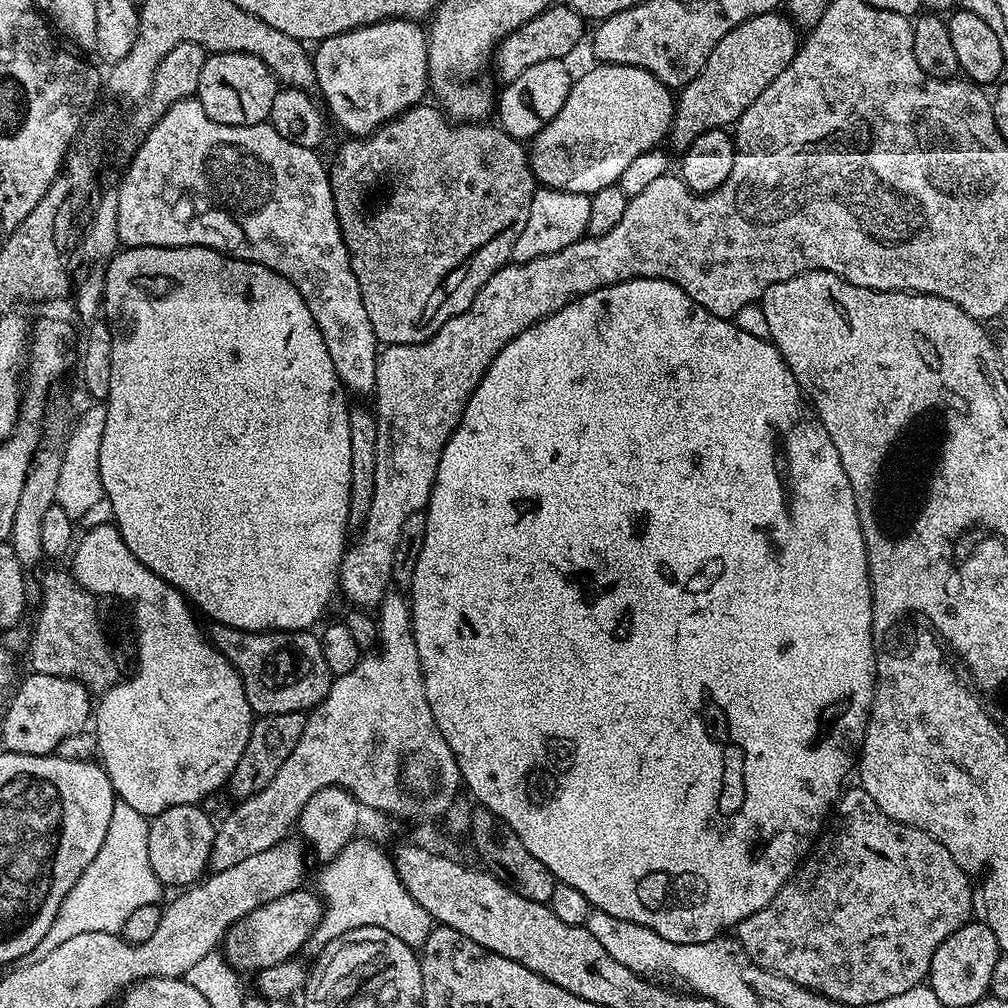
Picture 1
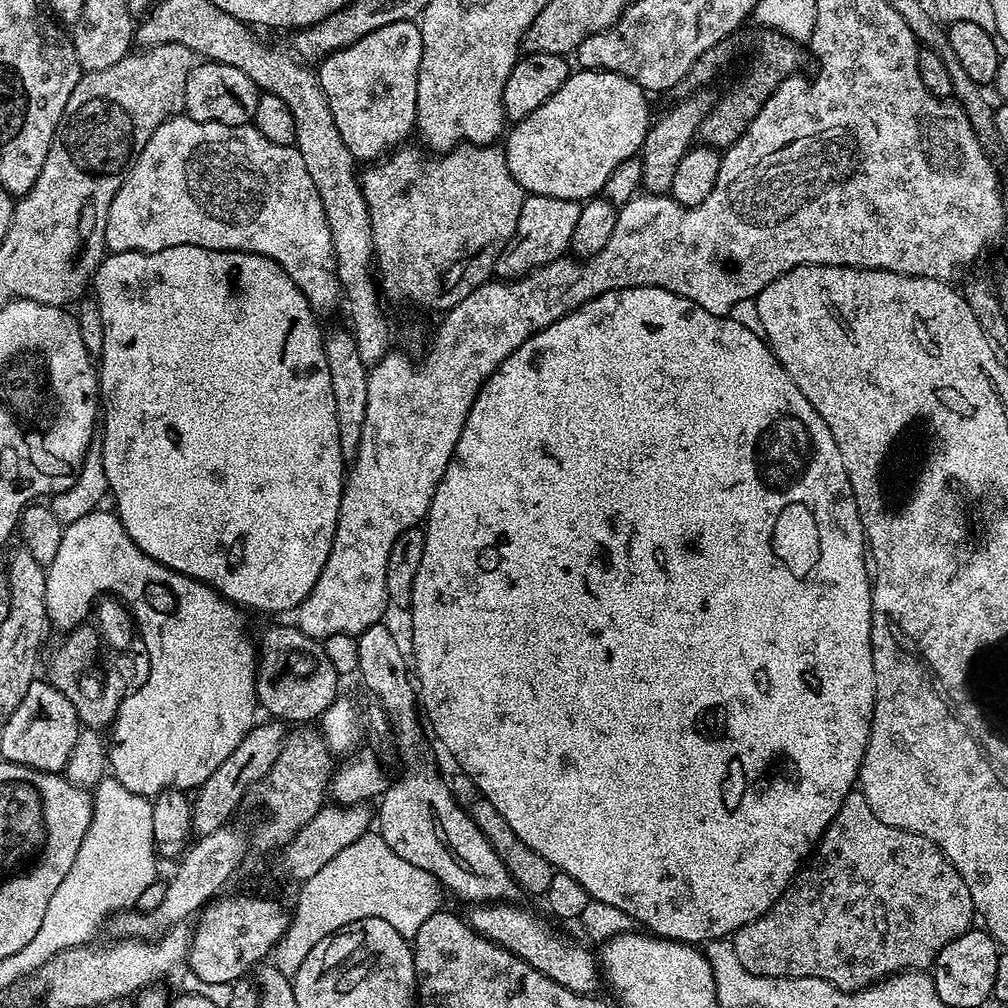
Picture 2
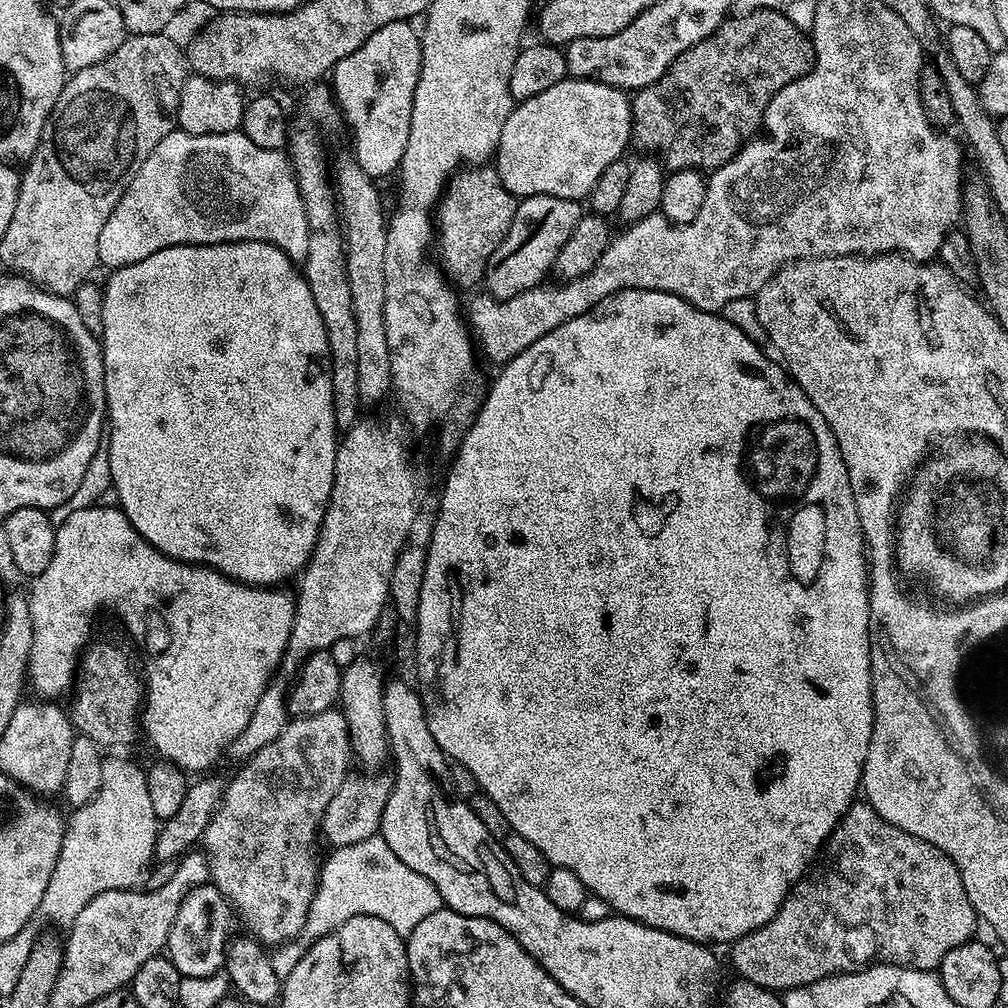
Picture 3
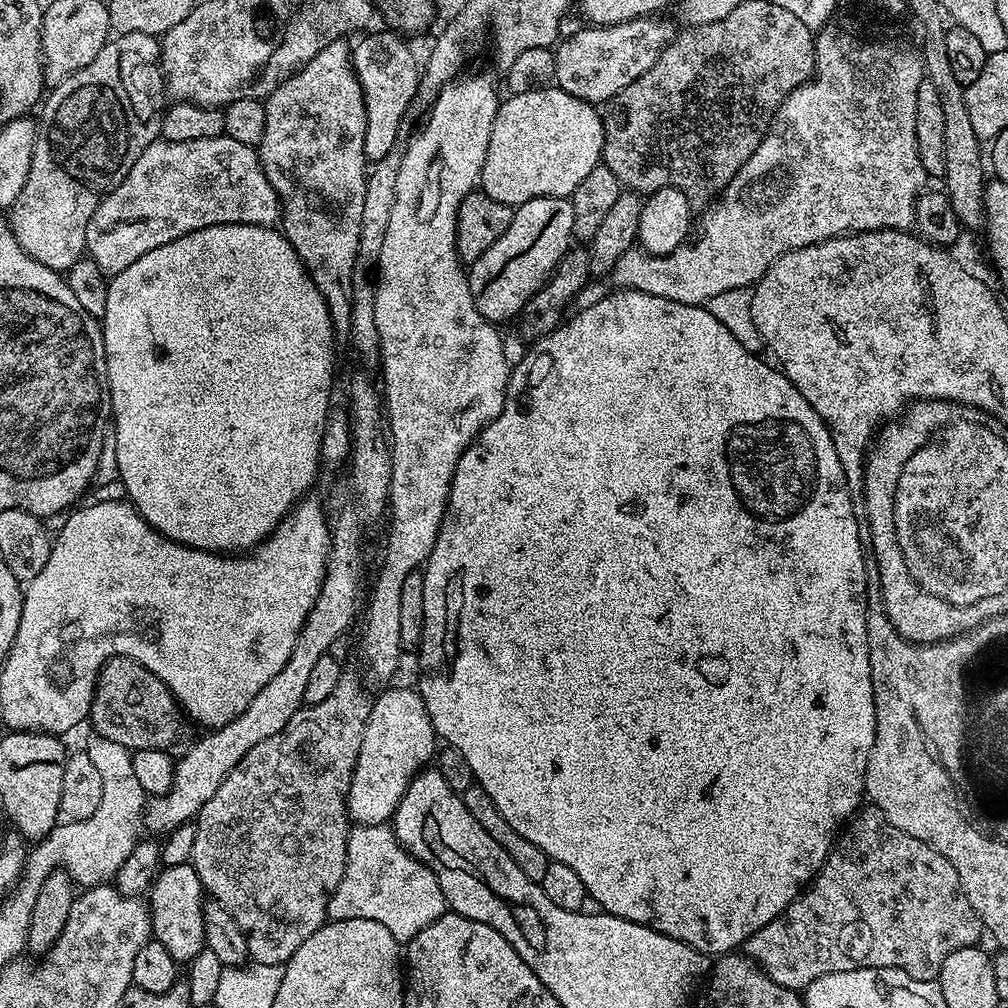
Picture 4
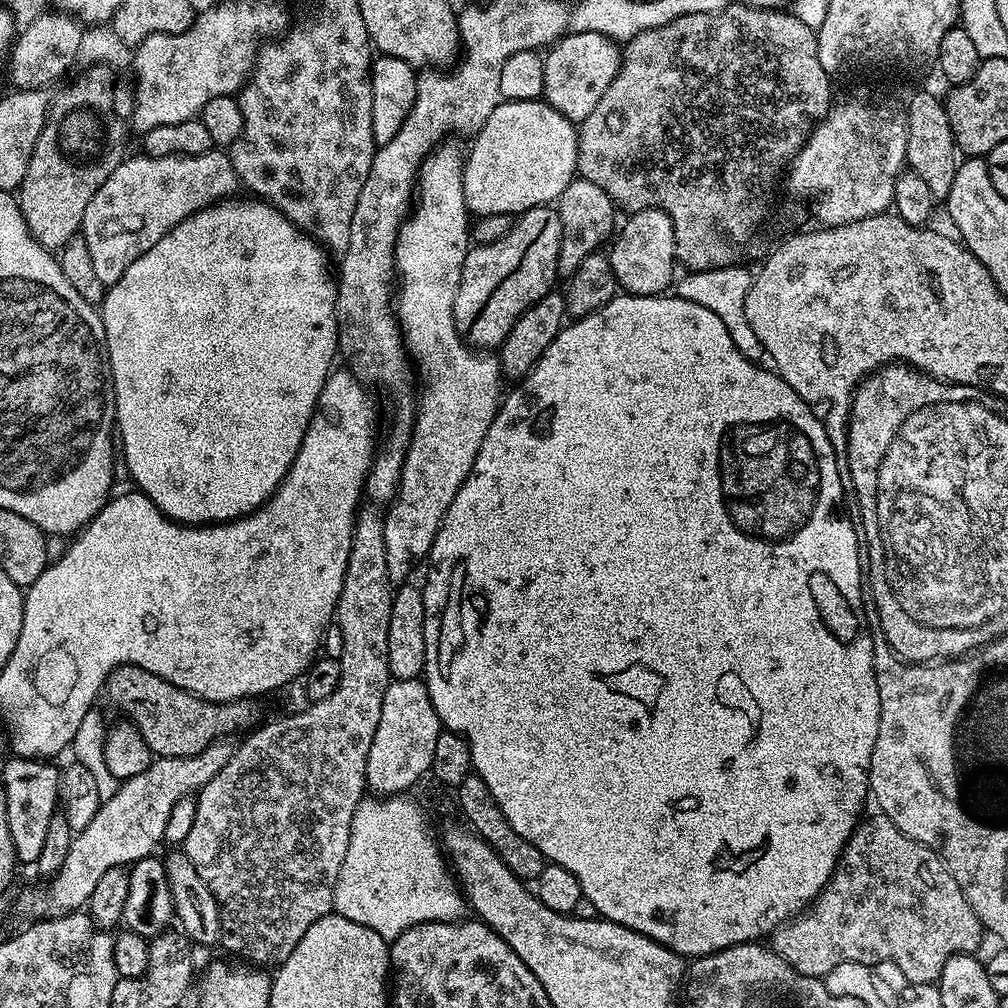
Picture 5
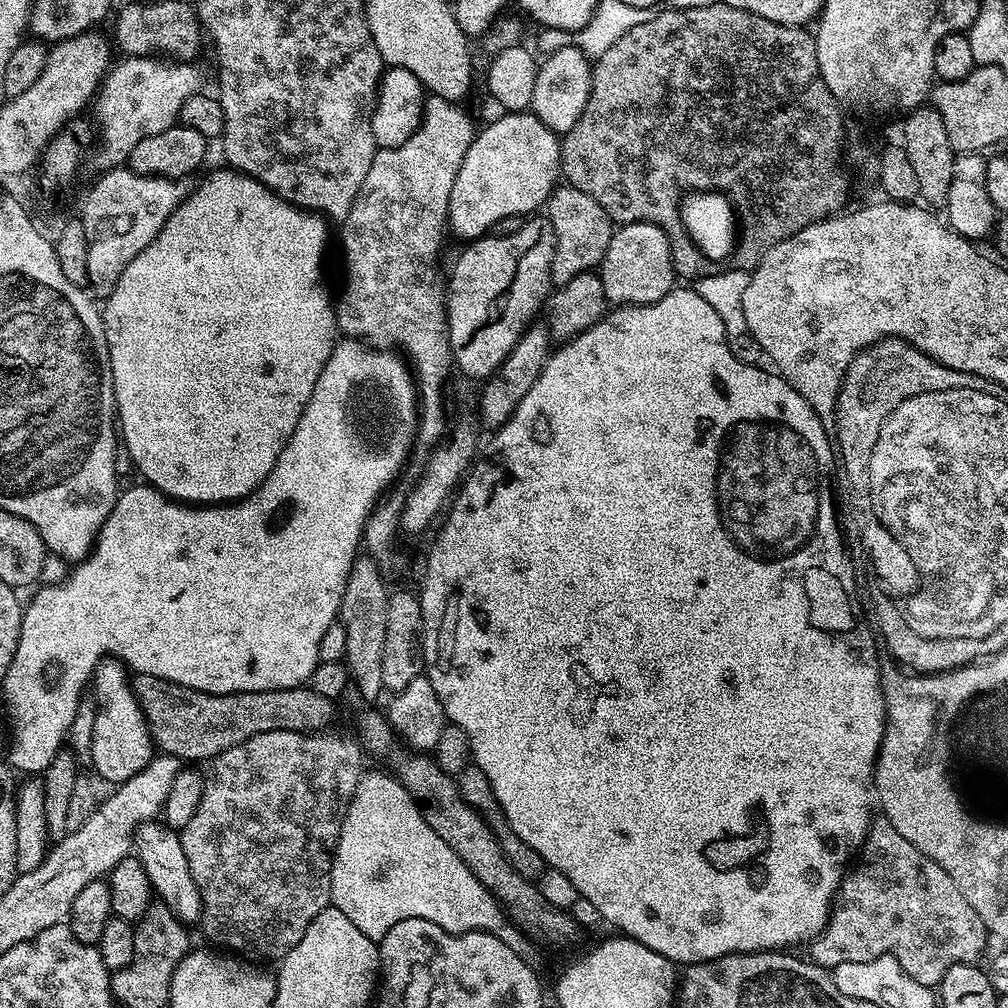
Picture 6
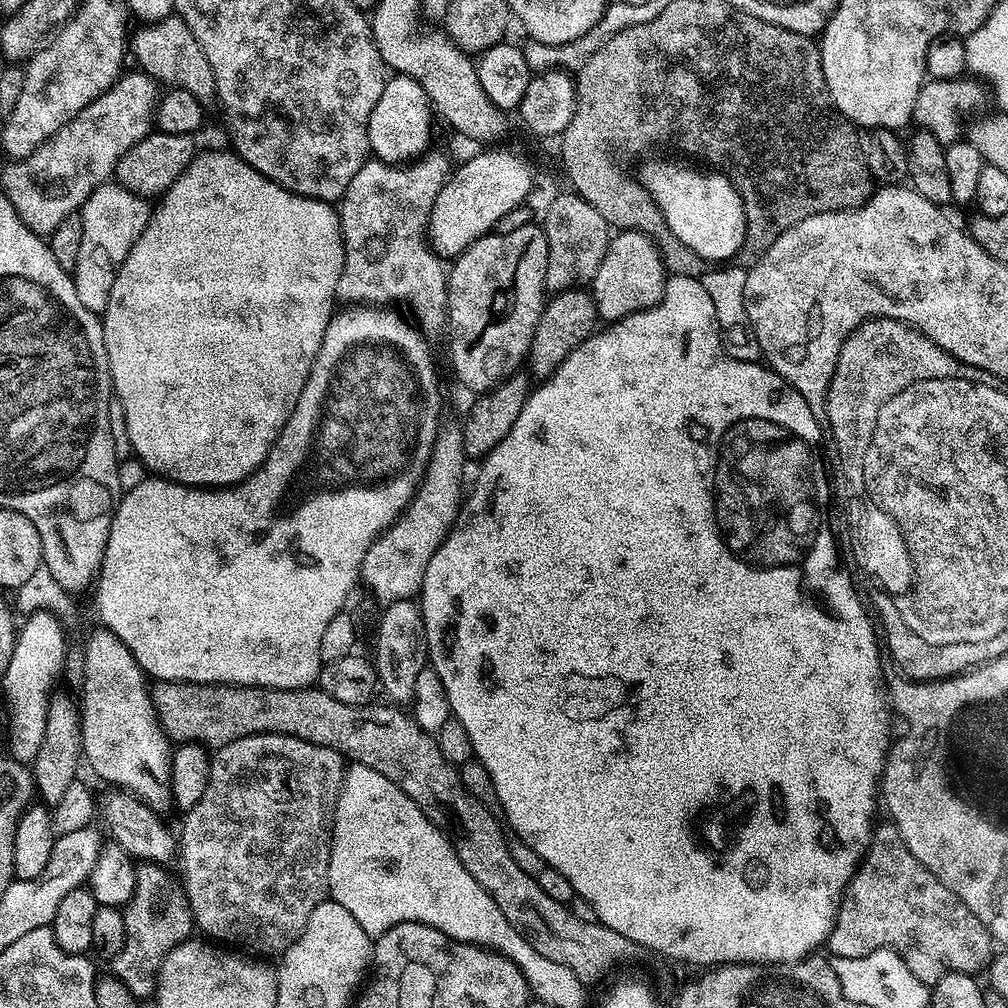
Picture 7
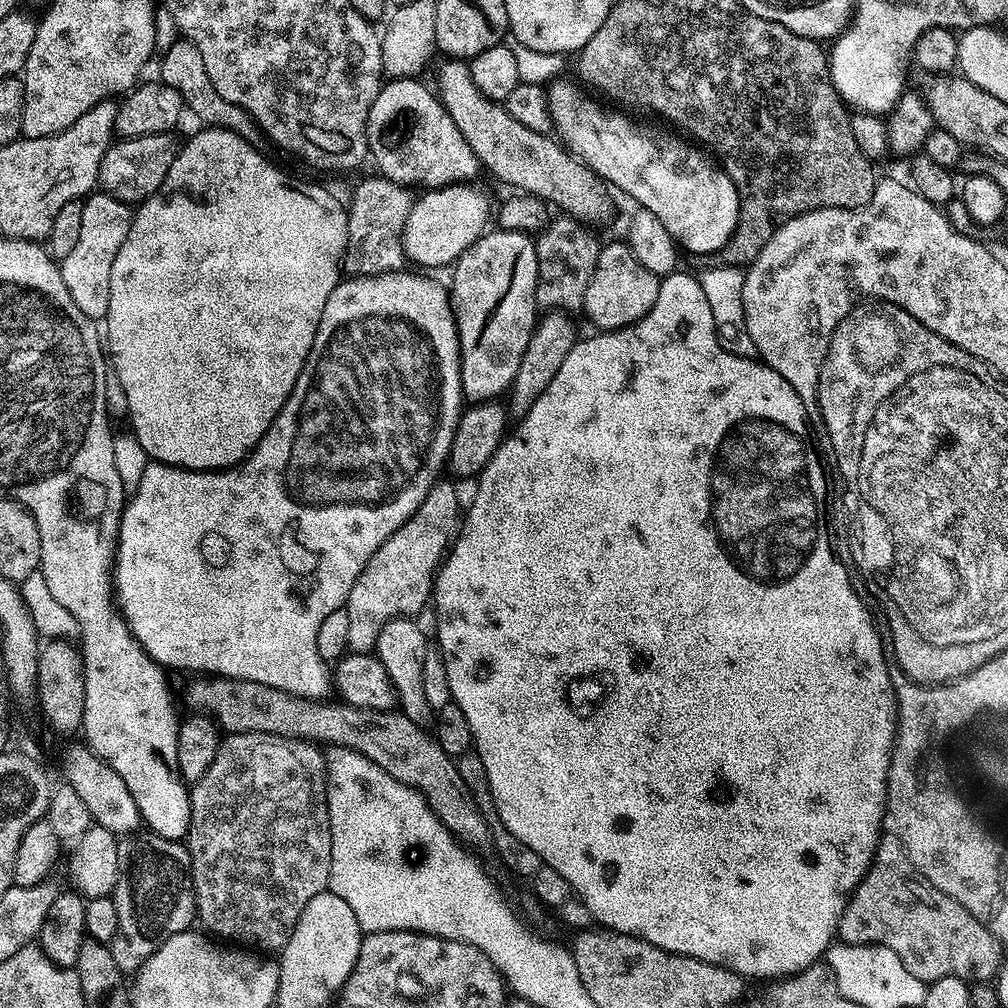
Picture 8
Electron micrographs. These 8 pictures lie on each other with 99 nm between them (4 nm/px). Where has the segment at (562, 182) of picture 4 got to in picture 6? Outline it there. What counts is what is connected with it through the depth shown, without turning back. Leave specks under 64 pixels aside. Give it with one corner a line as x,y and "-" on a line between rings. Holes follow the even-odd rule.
531,111
508,112
500,114
493,124
481,127
472,137
472,145
458,170
458,178
454,178
454,186
450,190
448,203
447,227
452,228
464,239
471,242
495,229
496,223
502,218
511,216
527,217
535,213
536,208
545,203
553,188
557,187
561,179
560,171
560,145
561,137
551,132
546,125
533,116

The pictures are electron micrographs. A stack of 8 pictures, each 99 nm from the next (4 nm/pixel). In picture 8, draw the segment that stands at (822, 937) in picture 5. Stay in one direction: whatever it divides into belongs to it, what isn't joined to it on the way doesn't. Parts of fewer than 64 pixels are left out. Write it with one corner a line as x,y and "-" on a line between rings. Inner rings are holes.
894,834
881,835
867,876
848,897
848,904
840,915
838,936
845,944
881,944
894,950
894,954
902,958
902,966
906,966
914,978
925,982
951,976
965,982
992,982
1000,970
1000,963
1006,958
1000,939
990,934
990,930
986,930
986,926
978,922
970,910
954,902
954,898
942,894
942,890
930,886
930,882
918,874
902,842

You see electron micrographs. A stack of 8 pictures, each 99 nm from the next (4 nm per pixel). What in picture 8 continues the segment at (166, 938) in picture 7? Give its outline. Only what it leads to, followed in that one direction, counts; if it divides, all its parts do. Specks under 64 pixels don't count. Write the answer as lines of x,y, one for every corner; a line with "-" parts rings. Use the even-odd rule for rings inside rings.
136,830
131,834
121,835
116,840
116,882
112,886
111,897
118,910
119,935
122,938
111,941
110,947
121,973
131,973
137,962
143,961
144,957
155,950
157,942
163,940
165,936
189,931
197,919
196,892
192,889
190,854
181,841
179,844
172,839
171,835
159,836
157,832

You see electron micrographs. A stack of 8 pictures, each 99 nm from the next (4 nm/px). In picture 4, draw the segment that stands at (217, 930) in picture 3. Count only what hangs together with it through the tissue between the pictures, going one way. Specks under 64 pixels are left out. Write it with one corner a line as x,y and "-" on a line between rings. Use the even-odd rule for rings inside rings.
191,863
161,867
157,871
150,891
146,896
146,907
150,921
150,932
155,940
172,955
177,962
191,962
199,952
205,951
204,943
204,906
202,903
202,885

